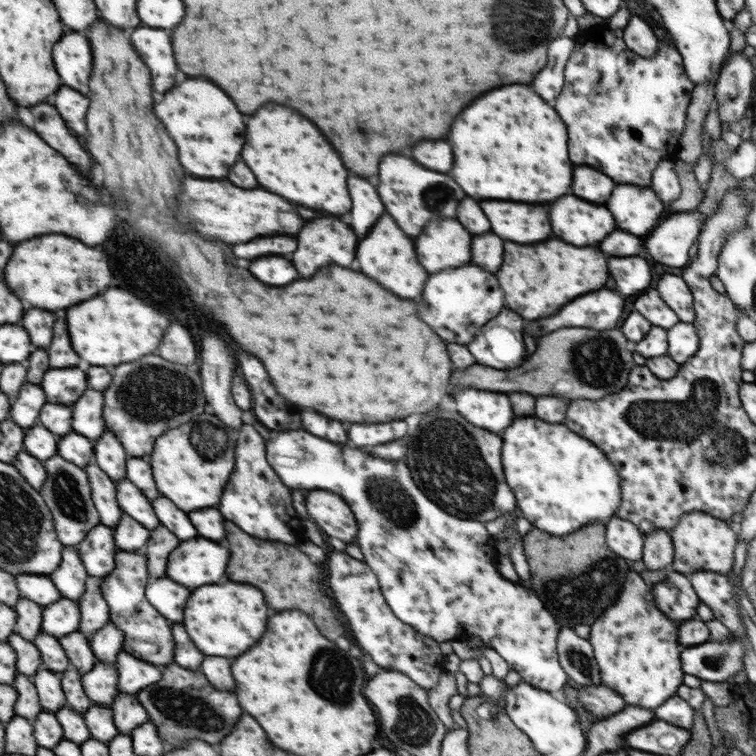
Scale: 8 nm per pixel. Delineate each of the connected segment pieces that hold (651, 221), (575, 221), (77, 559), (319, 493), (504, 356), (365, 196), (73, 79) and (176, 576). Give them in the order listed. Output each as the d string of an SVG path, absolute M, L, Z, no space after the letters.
M616 186L612 192L612 200L608 200L608 208L616 212L616 220L620 220L620 228L628 230L636 236L650 232L660 223L668 206L660 200L652 187Z
M576 196L552 202L552 230L558 238L576 246L592 246L602 242L616 230L614 218L606 206L596 206Z
M68 546L64 550L63 564L58 571L53 572L58 590L62 592L63 598L81 601L87 592L87 582L91 574L82 560L79 547Z
M322 489L307 491L305 498L308 514L312 520L334 538L342 542L354 542L358 532L358 522L350 506L334 492Z
M504 308L496 320L480 328L472 344L468 344L468 350L478 364L496 370L520 367L526 360L522 330L524 320L516 312Z
M352 176L352 228L356 228L360 234L366 234L382 214L384 204L380 202L376 188L364 178Z
M78 32L64 36L64 40L56 46L56 66L64 76L64 84L80 88L80 92L86 94L92 92L90 76L94 72L94 54L86 36Z
M192 538L172 552L168 576L188 588L216 584L226 576L230 552L206 538Z

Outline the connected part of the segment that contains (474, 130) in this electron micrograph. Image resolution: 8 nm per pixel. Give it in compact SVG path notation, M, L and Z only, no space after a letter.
M510 84L478 98L460 116L450 140L452 148L456 148L456 172L452 176L464 184L470 198L540 204L572 194L566 124L530 86Z

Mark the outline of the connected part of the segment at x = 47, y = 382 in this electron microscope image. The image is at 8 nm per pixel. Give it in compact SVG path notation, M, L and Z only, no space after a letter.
M52 368L46 374L43 387L50 402L73 405L90 389L88 372L82 368Z

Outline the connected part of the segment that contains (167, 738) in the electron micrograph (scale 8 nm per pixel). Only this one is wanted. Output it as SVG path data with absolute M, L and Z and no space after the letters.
M174 662L160 669L161 679L136 695L167 748L184 748L194 738L216 744L234 730L242 708L232 692L212 688L202 672L192 672Z

